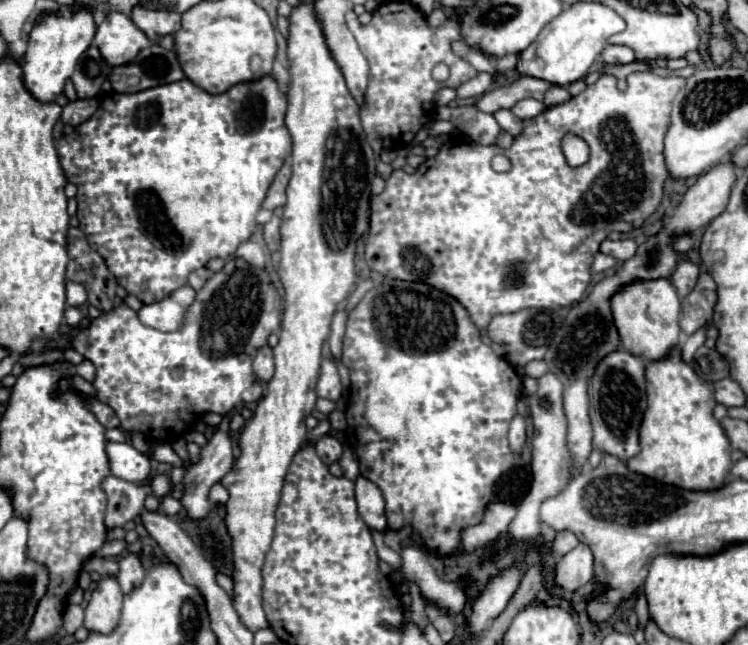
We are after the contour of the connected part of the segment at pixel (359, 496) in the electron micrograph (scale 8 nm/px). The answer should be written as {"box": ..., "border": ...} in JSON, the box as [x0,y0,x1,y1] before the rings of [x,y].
{"box":[356,476,386,532],"border":[[[358,476],[356,478],[356,502],[358,512],[362,520],[380,532],[386,530],[386,514],[384,514],[384,496],[380,494],[380,488],[374,482],[368,482],[368,478]]]}

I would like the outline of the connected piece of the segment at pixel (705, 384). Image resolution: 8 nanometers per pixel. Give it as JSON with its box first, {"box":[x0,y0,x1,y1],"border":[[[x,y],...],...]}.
{"box":[626,348,732,490],"border":[[[672,348],[664,358],[646,364],[648,378],[648,410],[640,424],[640,454],[628,458],[626,466],[656,478],[664,484],[680,486],[686,490],[714,490],[726,482],[732,468],[732,446],[714,418],[716,398],[712,394],[714,382],[702,380],[696,370],[686,364],[678,348]]]}

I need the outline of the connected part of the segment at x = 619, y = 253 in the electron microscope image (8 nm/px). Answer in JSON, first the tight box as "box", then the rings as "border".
{"box":[600,238,638,264],"border":[[[630,238],[628,240],[616,240],[616,242],[604,240],[600,244],[600,252],[608,254],[608,256],[614,256],[620,264],[624,264],[630,258],[634,258],[636,250],[638,250],[638,244],[634,240],[630,240]]]}

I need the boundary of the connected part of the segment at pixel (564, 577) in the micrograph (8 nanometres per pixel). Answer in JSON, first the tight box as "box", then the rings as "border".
{"box":[556,546,594,590],"border":[[[576,546],[562,556],[556,570],[556,584],[566,590],[578,590],[594,578],[594,554],[590,546]]]}

